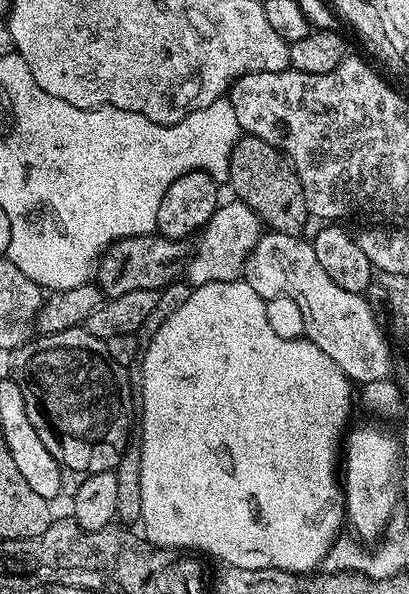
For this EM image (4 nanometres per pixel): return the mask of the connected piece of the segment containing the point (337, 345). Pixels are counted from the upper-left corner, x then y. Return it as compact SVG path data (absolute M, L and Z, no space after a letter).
M271 231L260 236L254 251L248 256L248 261L244 265L243 276L248 285L254 287L254 291L258 291L258 295L265 299L285 297L286 300L293 301L297 311L300 312L300 321L304 324L303 336L314 342L322 351L326 351L326 355L330 355L330 359L334 359L334 363L342 367L349 381L365 383L391 378L392 353L388 350L388 341L384 338L379 323L376 322L375 311L368 306L369 298L354 291L342 291L342 287L338 287L338 283L334 283L334 279L330 279L330 275L326 275L326 271L318 263L311 240L303 241L304 239L300 235L291 237L285 233Z

